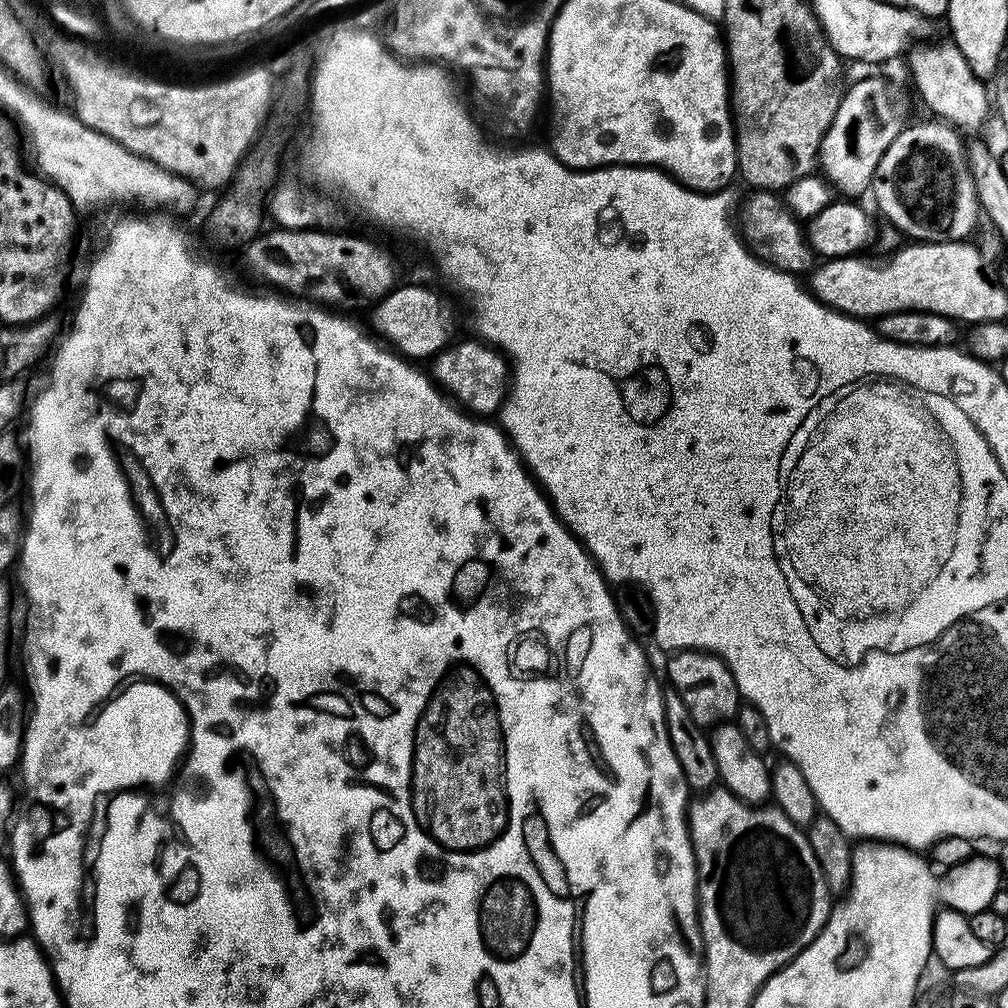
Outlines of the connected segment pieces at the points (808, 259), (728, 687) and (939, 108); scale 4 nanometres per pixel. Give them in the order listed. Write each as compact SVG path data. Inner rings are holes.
M752 190L749 193L740 208L740 224L738 220L738 231L747 244L749 253L779 272L811 273L818 257L808 244L808 237L801 221L793 215L777 193L763 190Z
M680 650L668 664L668 680L692 713L696 725L704 730L731 721L742 708L740 689L728 665L715 654L703 650Z
M924 44L917 52L909 51L908 68L912 71L912 80L916 83L916 88L920 91L920 96L924 99L924 104L929 108L933 117L939 118L959 129L976 132L984 124L984 119L988 116L988 106L990 110L990 92L986 87L985 81L972 71L966 58L956 44Z

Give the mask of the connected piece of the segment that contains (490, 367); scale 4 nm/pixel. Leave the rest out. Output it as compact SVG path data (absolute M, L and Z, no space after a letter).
M479 339L464 340L461 344L453 343L437 352L431 361L430 375L437 385L461 409L467 410L473 417L488 418L499 413L500 405L510 383L510 364L495 347Z

